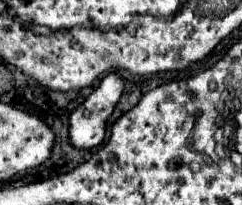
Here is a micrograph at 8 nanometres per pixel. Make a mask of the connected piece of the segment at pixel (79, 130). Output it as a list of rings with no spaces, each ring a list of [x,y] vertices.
[[[106,74],[98,88],[70,114],[70,142],[76,148],[96,148],[106,136],[108,116],[124,90],[122,76]]]

